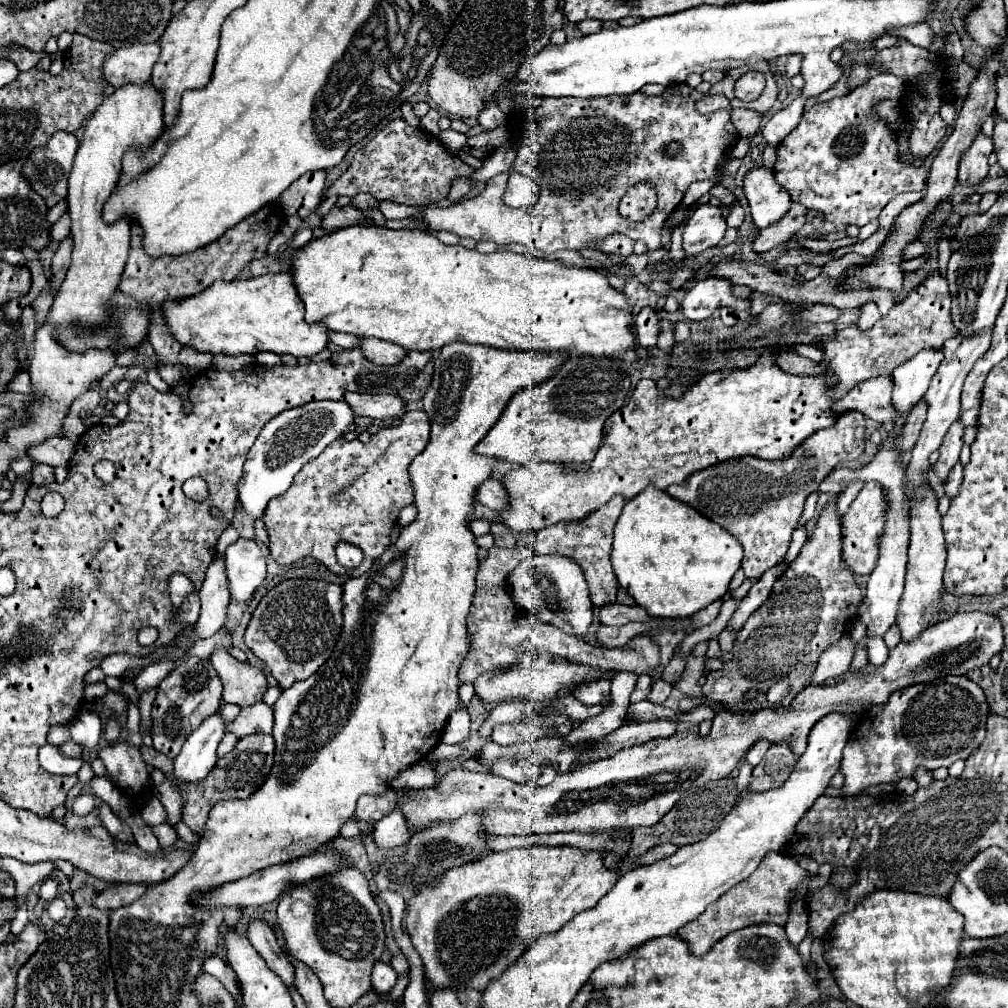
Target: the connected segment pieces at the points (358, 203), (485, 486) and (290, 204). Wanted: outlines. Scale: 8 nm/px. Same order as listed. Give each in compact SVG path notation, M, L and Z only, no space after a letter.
M359 193L352 198L352 205L360 209L378 207L378 201L368 193Z
M486 479L478 489L474 499L494 511L502 511L506 505L506 489L502 489L502 483L496 479Z
M326 171L306 173L298 181L294 181L294 185L290 185L278 197L284 215L298 215L302 219L308 217L320 203L324 181L326 181Z

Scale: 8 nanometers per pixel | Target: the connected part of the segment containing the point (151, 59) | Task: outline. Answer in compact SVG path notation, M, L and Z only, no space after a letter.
M136 43L114 49L114 53L106 55L102 63L102 75L112 87L120 87L126 83L144 83L150 79L150 71L158 61L158 53L158 43Z

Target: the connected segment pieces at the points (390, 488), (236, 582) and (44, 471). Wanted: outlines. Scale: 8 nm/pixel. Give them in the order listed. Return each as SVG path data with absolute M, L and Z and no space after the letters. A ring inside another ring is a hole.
M408 411L408 413L404 415L400 427L394 427L394 429L392 429L392 427L382 427L380 431L376 431L376 433L370 437L368 443L362 443L362 441L358 441L358 439L346 441L344 437L338 437L334 443L330 443L314 461L308 461L308 463L304 465L302 473L298 473L298 477L294 477L294 483L290 485L290 489L288 489L286 493L282 493L282 497L274 497L274 501L270 501L270 505L266 507L266 511L264 511L264 515L262 515L262 521L264 521L264 525L266 525L268 537L270 537L270 547L268 547L268 549L270 549L272 559L274 559L278 565L290 565L290 563L294 563L294 561L300 561L300 559L306 559L306 557L314 557L316 561L324 563L324 565L326 565L332 573L336 573L336 575L358 577L358 575L366 573L366 571L372 567L374 559L378 559L378 557L388 549L388 545L390 545L390 531L392 531L392 527L394 527L396 521L398 521L400 509L406 507L406 505L410 505L410 503L414 503L414 489L412 489L412 481L410 481L410 475L408 475L408 465L410 465L410 461L424 449L424 445L428 443L428 435L430 435L430 423L428 423L426 413L424 413L424 411ZM340 541L352 543L352 545L356 545L356 547L362 549L364 559L362 559L362 563L360 563L356 569L346 569L346 567L342 567L342 565L338 563L334 549L336 549L336 545L338 545Z
M238 539L226 549L224 559L230 581L230 597L236 601L248 601L266 577L266 559L260 547L250 539Z
M36 463L36 465L34 465L32 483L34 483L34 485L50 485L50 483L54 483L54 467Z

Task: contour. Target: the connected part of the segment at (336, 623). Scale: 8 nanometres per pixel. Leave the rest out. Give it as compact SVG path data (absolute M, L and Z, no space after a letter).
M290 579L274 589L270 589L258 607L252 613L252 619L246 627L244 641L250 651L266 663L272 677L278 681L282 689L288 689L294 681L308 679L318 667L330 657L338 637L342 631L342 587L326 581L310 581L310 579Z

